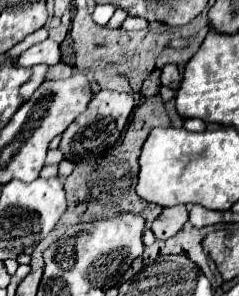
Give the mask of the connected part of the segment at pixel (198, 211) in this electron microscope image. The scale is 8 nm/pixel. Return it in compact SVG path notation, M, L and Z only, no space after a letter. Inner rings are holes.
M189 206L189 222L195 226L195 228L203 228L203 226L209 226L209 224L221 224L223 222L223 212L217 212L217 210L207 210L203 206Z

